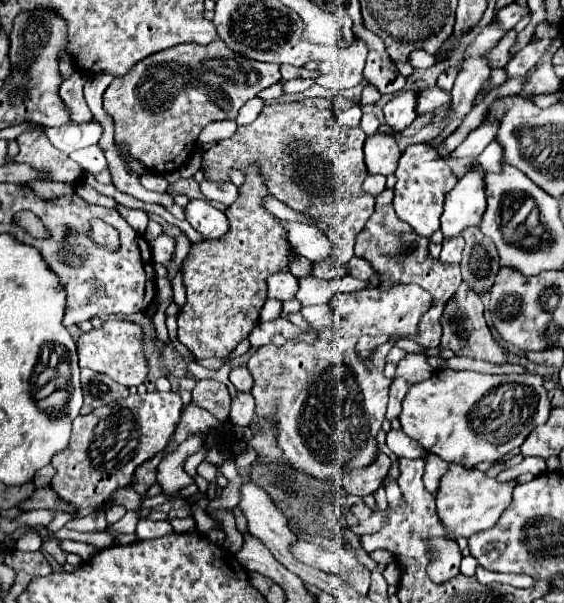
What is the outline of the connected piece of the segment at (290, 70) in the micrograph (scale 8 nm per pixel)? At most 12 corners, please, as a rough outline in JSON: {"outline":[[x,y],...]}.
{"outline":[[280,65],[282,79],[318,77],[304,67]]}

